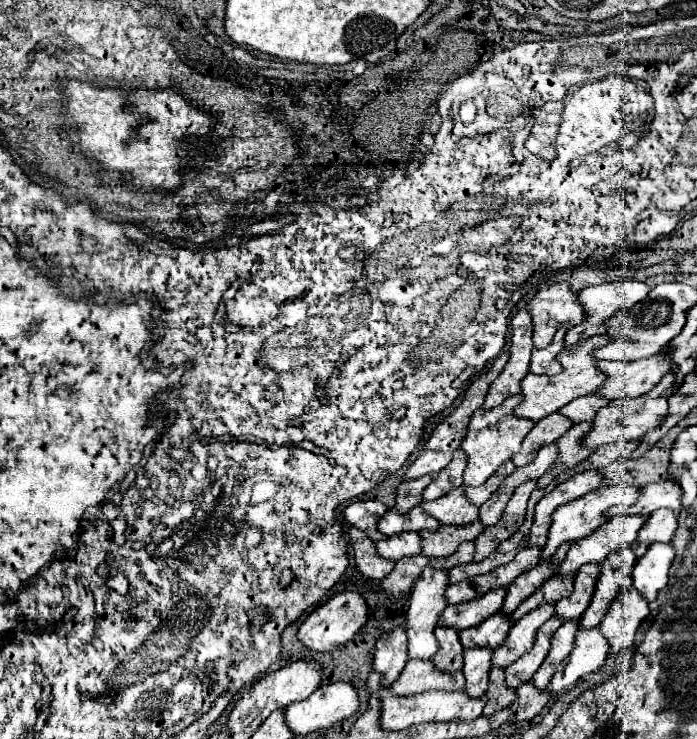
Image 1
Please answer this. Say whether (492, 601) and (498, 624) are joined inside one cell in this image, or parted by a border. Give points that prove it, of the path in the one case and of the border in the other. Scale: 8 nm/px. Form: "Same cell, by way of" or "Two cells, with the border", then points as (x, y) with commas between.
Two cells, with the border (459, 631), (479, 626), (490, 616), (501, 611)

